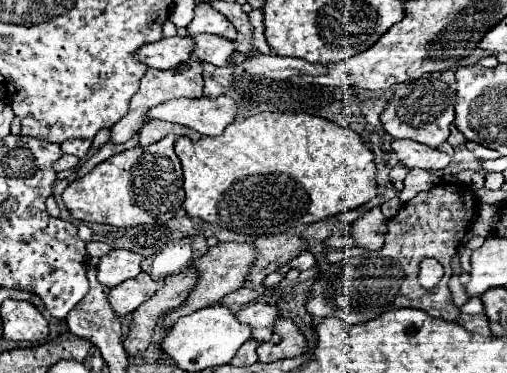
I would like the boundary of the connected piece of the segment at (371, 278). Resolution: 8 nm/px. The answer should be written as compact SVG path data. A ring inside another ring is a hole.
M443 184L435 186L429 192L417 194L411 202L403 204L395 218L391 218L389 232L385 244L379 252L371 252L367 256L355 256L343 264L331 264L321 278L313 284L313 296L307 302L307 312L313 318L339 316L345 322L355 320L355 324L371 320L387 310L395 308L419 308L431 314L433 318L443 318L447 322L457 322L461 310L453 304L447 280L451 276L451 256L457 252L461 238L467 232L467 222L475 216L475 196L473 190L465 184ZM423 258L435 258L443 264L445 276L441 282L425 290L419 286L419 264ZM387 268L393 276L387 274Z

